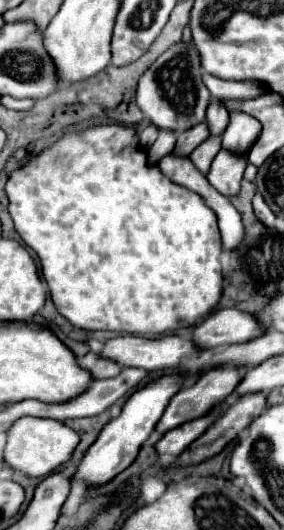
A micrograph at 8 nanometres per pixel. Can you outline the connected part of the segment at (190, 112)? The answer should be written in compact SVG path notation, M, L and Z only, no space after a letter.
M176 42L168 48L142 76L138 82L136 102L146 118L160 126L162 130L188 130L200 122L204 122L206 108L212 96L202 82L202 68L198 52L188 42Z

